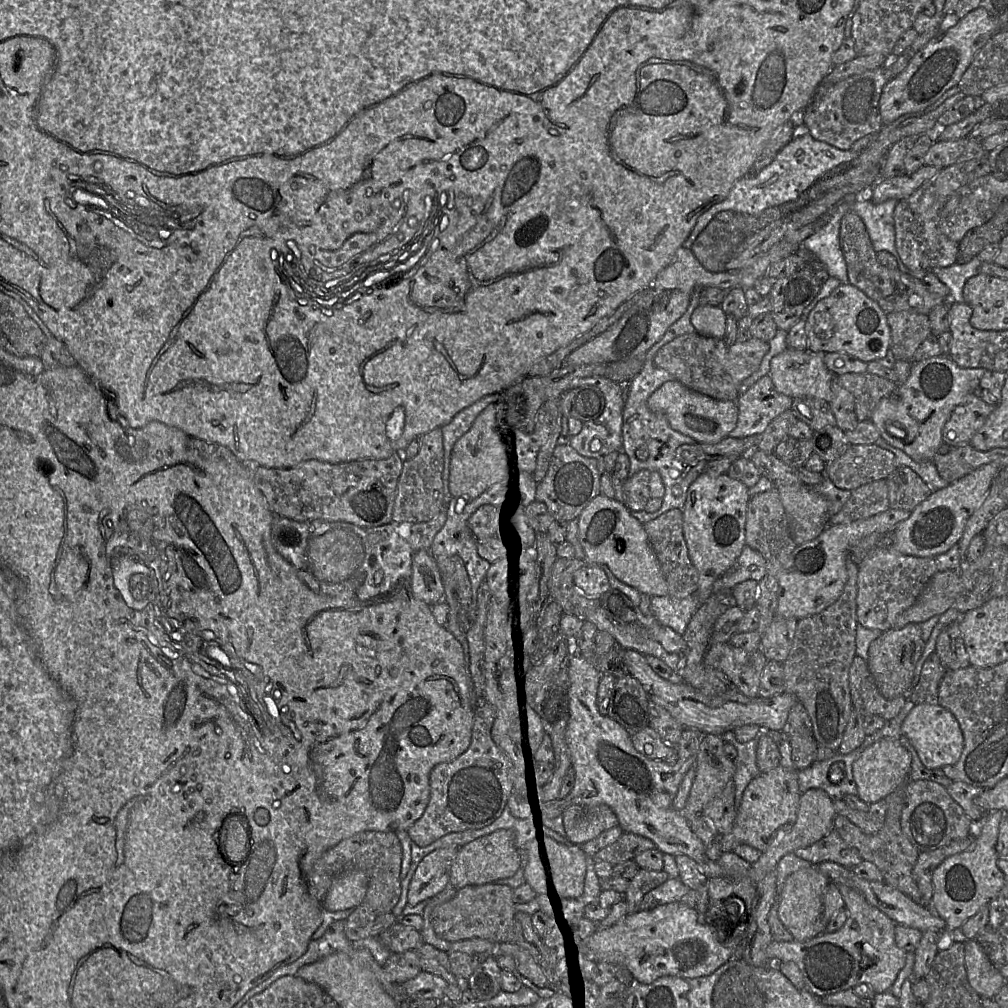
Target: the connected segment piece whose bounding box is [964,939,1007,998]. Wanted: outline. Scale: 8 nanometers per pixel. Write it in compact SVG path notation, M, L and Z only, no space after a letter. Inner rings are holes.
M976 939L964 943L964 960L969 984L981 998L993 998L1006 983Z

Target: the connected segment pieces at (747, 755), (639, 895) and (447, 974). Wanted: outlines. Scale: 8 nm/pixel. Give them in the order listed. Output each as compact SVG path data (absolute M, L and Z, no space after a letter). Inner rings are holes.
M734 731L722 736L725 743L732 744L736 749L738 756L733 761L735 764L734 783L735 783L735 807L739 808L745 789L749 783L756 778L760 772L756 763L756 751L759 737L749 742L740 743L737 741Z
M641 868L638 873L629 880L629 886L624 894L628 914L638 912L644 895L662 885L669 878L669 875L664 870L654 871Z
M425 942L415 951L419 956L422 971L441 977L448 985L457 985L462 990L468 988L467 981L457 978L452 973L448 958L449 953L440 951Z

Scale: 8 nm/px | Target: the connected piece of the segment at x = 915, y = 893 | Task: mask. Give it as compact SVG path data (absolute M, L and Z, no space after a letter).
M910 780L899 785L884 800L887 803L887 811L881 829L875 834L865 834L848 818L835 815L833 829L851 847L855 848L863 861L875 864L883 875L883 881L889 886L909 896L913 901L920 904L920 891L913 878L912 870L917 862L919 851L903 833L900 818L906 802L906 786Z

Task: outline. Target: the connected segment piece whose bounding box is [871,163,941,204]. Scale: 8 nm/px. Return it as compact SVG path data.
M922 164L918 169L903 175L880 179L872 187L871 201L875 204L889 199L898 201L910 196L921 184L936 175L941 169L938 165Z

